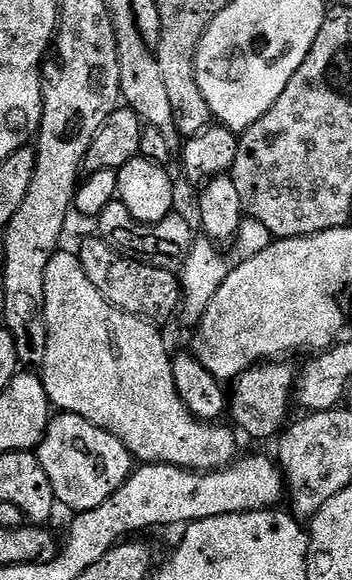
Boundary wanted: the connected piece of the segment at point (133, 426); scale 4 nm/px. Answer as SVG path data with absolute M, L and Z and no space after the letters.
M77 252L54 253L48 263L48 271L44 271L44 319L46 350L40 376L55 410L80 415L88 419L88 423L116 435L132 456L147 465L175 465L181 469L213 471L226 468L239 456L233 428L225 429L222 423L197 420L180 399L176 379L172 379L172 353L166 350L166 341L158 330L161 328L145 317L128 315L112 307L112 303L92 287L92 279L84 275Z

